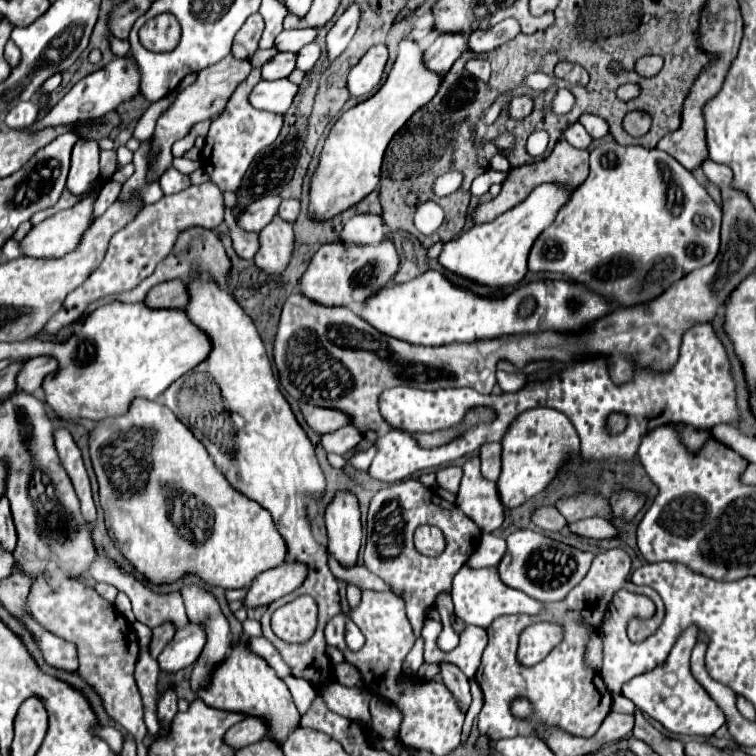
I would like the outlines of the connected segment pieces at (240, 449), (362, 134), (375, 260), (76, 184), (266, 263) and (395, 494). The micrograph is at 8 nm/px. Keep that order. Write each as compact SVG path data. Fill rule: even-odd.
M189 282L189 318L202 330L207 330L212 350L197 368L173 382L161 396L163 404L203 442L215 466L225 478L247 498L259 502L271 512L281 536L287 542L287 560L309 564L309 576L301 588L285 598L269 604L261 618L263 636L267 638L291 666L295 678L305 678L317 688L331 680L331 660L325 654L323 628L329 618L341 612L337 578L327 566L327 548L315 542L307 518L305 492L317 496L325 488L325 478L319 468L315 448L305 430L297 422L287 398L281 394L273 376L263 342L243 308L215 282ZM309 594L319 606L319 622L315 634L303 644L287 644L279 639L269 626L271 614L297 596Z
M403 40L399 44L399 56L387 76L387 82L371 98L343 112L331 128L331 134L321 152L319 168L311 180L309 212L313 218L333 218L335 214L363 200L379 184L381 162L387 144L397 134L397 130L437 94L437 86L441 86L441 80L443 74L425 68L423 50L417 42Z
M387 238L377 244L365 244L363 248L349 248L347 244L341 244L341 240L335 240L331 244L323 244L317 250L299 282L299 292L325 306L361 308L373 294L377 294L377 290L391 284L391 278L397 270L399 254L395 244Z
M81 138L73 148L67 190L73 196L85 194L99 176L99 146L95 140Z
M275 216L261 232L259 232L261 248L255 254L255 264L267 276L281 276L289 266L295 246L293 226Z
M407 478L379 490L373 496L367 516L367 546L363 560L371 572L381 576L393 588L393 592L401 594L407 606L407 618L415 630L415 636L419 636L425 620L425 608L435 602L439 592L451 590L453 576L477 550L477 538L481 538L481 530L453 502L439 498L437 492L423 486L421 480ZM421 524L437 526L443 532L447 546L441 556L429 558L417 552L413 534Z

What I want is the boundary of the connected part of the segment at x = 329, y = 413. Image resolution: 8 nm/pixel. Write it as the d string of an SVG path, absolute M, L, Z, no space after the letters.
M305 402L301 406L305 422L317 432L317 434L327 434L337 428L343 428L351 424L351 416L345 412L339 412L337 408L323 408L323 406L313 406Z

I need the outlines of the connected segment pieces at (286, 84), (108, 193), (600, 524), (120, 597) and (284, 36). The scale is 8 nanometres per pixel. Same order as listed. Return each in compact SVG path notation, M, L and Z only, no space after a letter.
M289 78L271 80L271 82L269 80L261 80L253 88L253 92L249 94L249 102L255 108L285 114L289 110L289 106L293 104L297 92L299 92L299 84L291 82Z
M107 180L107 184L101 188L101 194L95 202L95 210L93 210L95 216L101 216L117 200L117 196L121 194L121 188L123 184L115 184L115 180Z
M599 516L573 522L573 524L569 524L569 528L571 528L571 532L575 532L579 536L597 538L597 540L601 540L601 538L613 538L617 534L617 528L611 522L607 522L605 518L599 518Z
M123 592L118 593L115 601L115 606L118 612L123 615L129 623L133 624L136 621L131 602L126 594Z
M303 28L303 30L283 30L277 36L275 46L279 52L299 52L305 44L315 42L319 36L317 28Z

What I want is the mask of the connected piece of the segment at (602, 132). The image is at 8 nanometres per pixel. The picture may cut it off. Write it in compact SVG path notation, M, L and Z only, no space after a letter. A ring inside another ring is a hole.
M583 114L583 116L579 118L579 122L585 126L585 130L587 130L595 140L601 140L601 138L605 138L605 136L609 134L609 126L605 124L603 118L597 118L597 116L593 116L593 114Z

